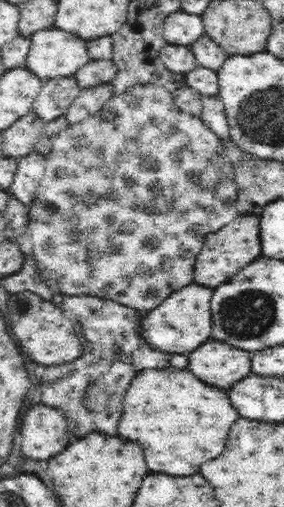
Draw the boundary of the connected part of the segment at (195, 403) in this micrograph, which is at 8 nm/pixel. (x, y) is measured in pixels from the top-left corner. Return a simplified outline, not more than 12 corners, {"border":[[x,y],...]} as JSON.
{"border":[[143,369],[119,434],[195,474],[239,418],[189,370]]}

